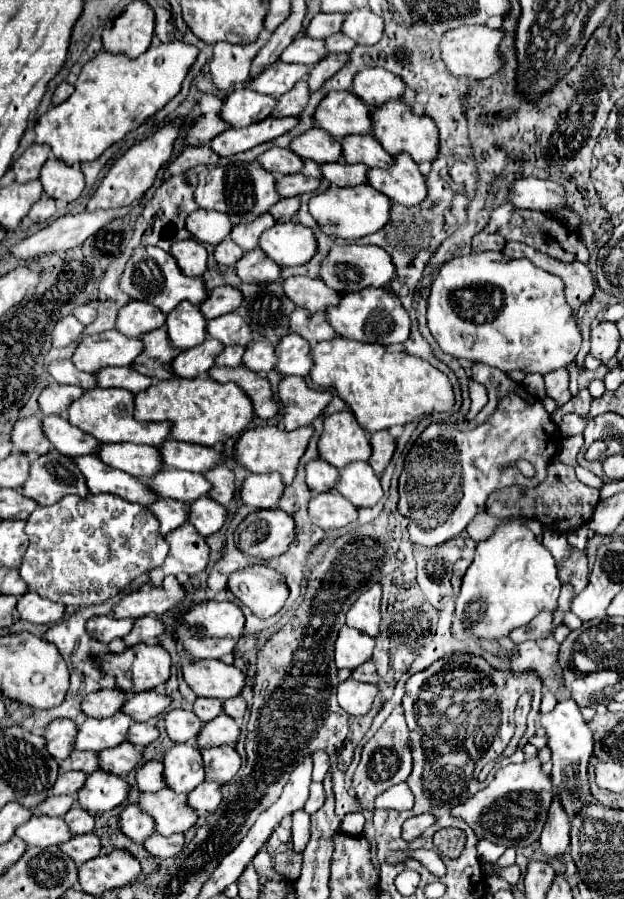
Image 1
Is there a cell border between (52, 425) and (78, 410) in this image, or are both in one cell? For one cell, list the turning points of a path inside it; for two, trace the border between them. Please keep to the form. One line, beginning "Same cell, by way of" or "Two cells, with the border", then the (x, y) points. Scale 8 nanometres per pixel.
Two cells, with the border (64, 417), (70, 425), (76, 426), (78, 429), (85, 431), (87, 434), (90, 434), (90, 437), (95, 437), (100, 443)

